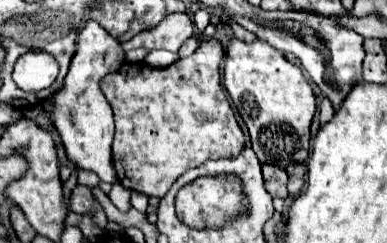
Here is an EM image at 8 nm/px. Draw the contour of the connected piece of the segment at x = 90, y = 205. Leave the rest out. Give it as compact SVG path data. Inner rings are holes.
M76 185L72 189L72 193L70 193L70 209L74 213L88 213L88 211L100 213L100 205L94 201L90 189L84 187L84 185Z

